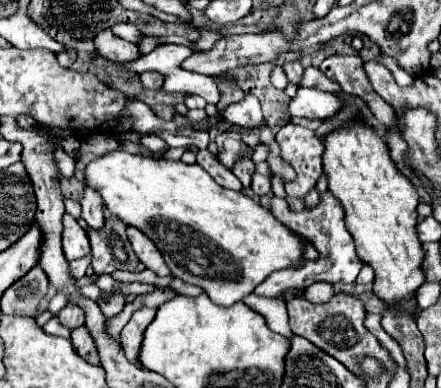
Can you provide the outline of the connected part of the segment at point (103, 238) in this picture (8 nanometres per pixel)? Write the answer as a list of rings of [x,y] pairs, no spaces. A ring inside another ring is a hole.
[[[105,221],[101,231],[87,227],[93,251],[93,269],[97,275],[113,271],[143,271],[145,265],[135,257],[129,241],[125,239],[125,223]]]

